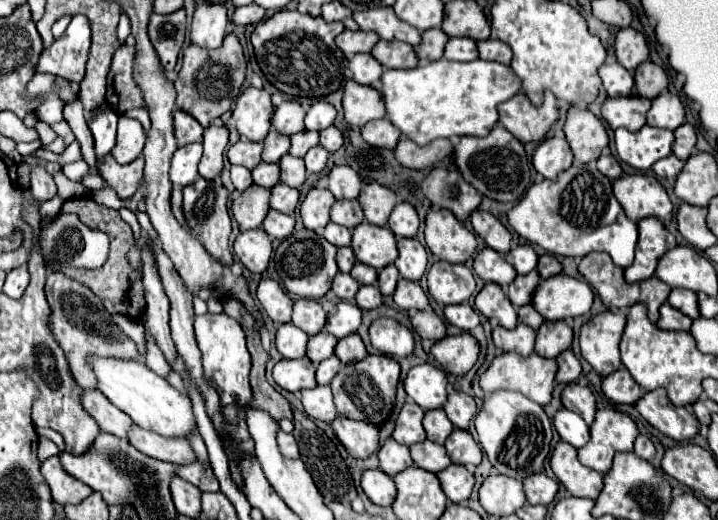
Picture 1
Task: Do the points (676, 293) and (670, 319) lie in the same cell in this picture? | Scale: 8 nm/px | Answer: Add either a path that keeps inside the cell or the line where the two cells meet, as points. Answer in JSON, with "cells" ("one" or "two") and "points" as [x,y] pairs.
{"cells":"two","points":[[668,302],[673,308],[677,308],[677,310],[680,310],[693,320]]}

